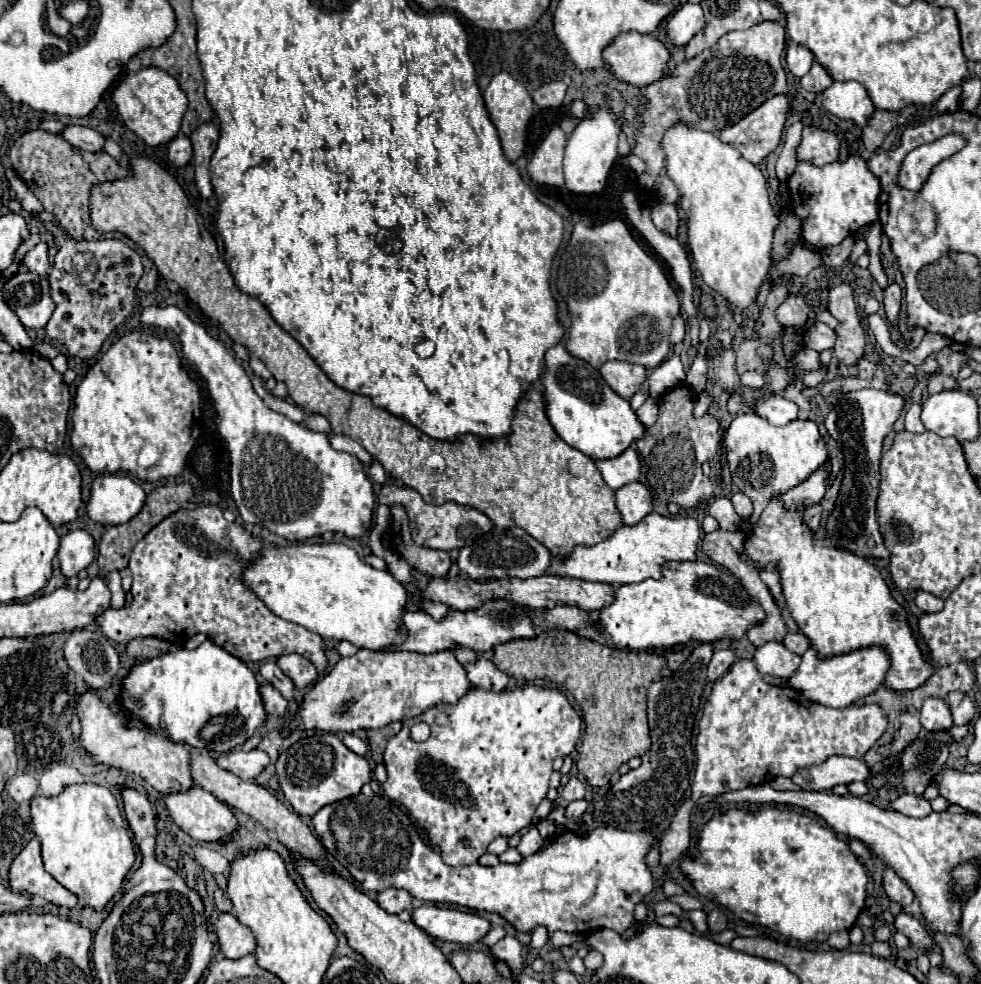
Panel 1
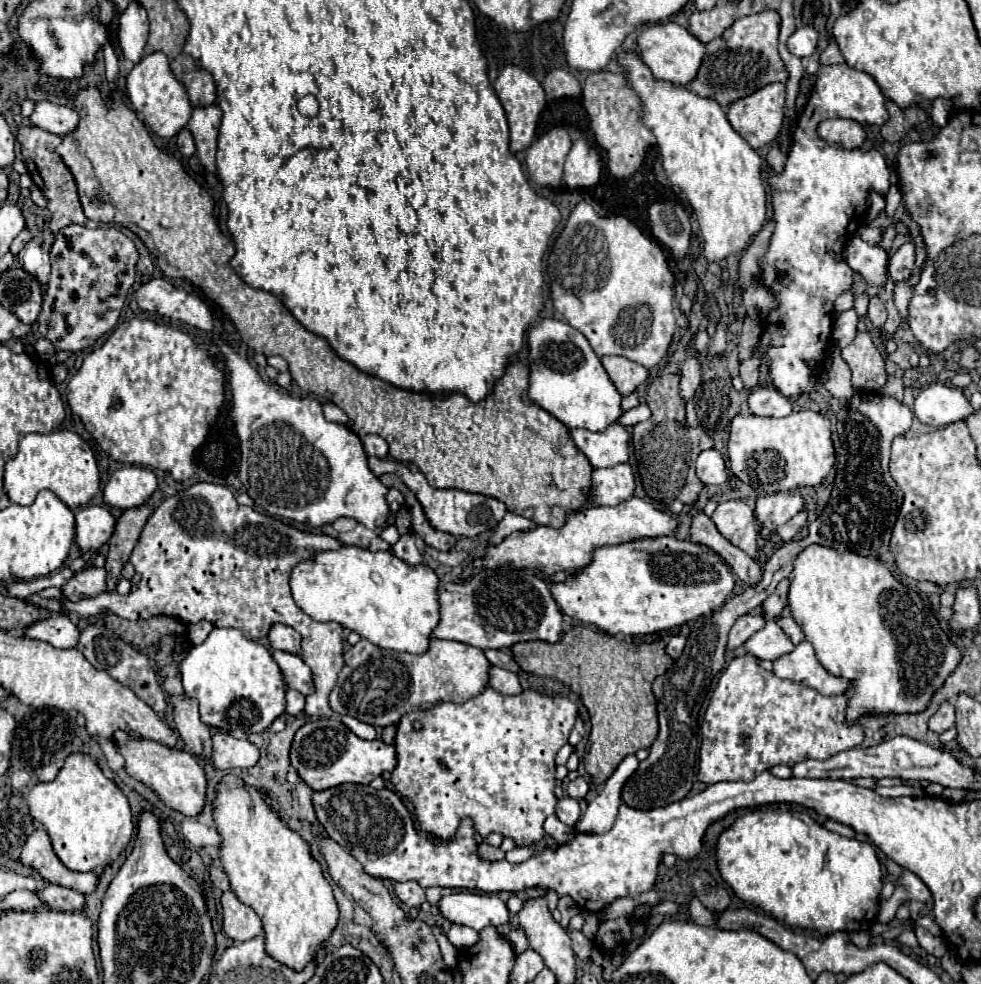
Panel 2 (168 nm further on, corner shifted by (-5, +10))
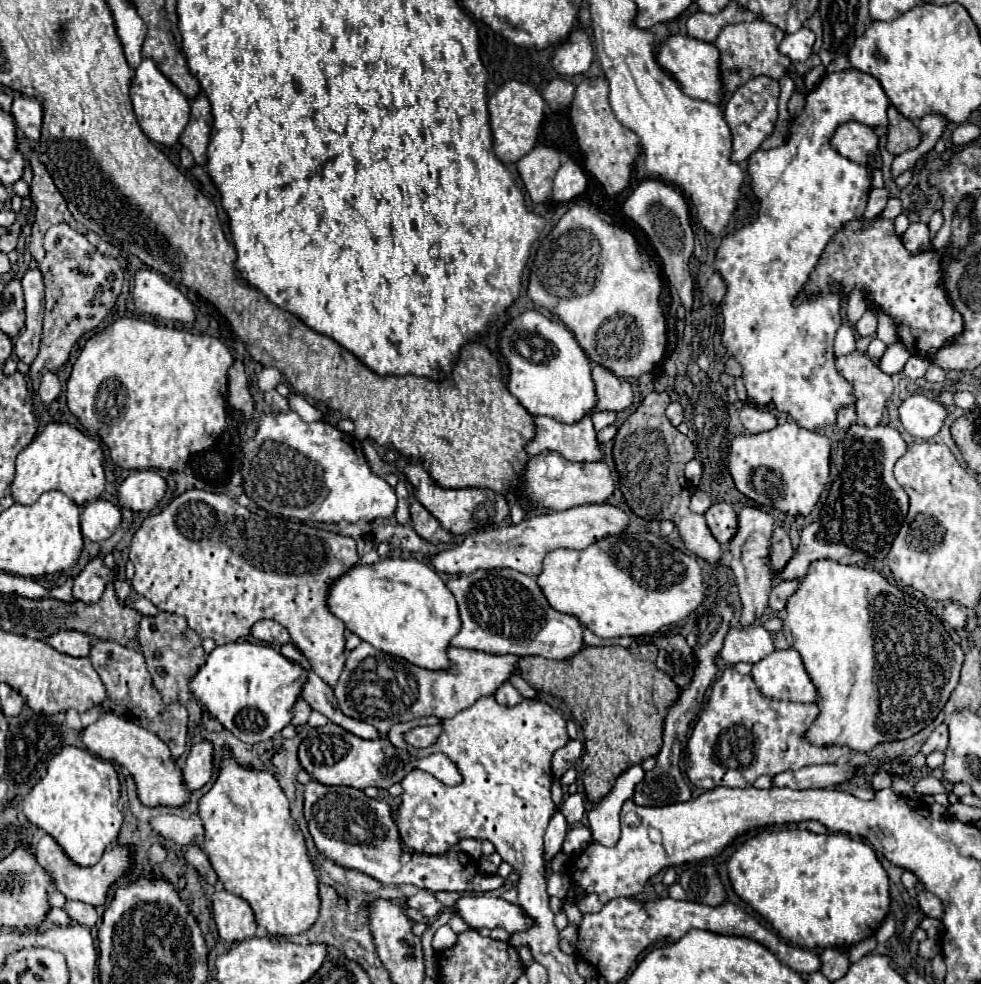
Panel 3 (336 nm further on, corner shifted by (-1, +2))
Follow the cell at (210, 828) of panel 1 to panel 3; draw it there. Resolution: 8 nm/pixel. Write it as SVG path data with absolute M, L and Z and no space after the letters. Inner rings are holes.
M103 713L97 723L81 731L81 739L91 753L99 755L105 761L115 761L129 771L135 781L137 797L145 807L183 807L185 803L189 803L191 789L187 789L185 785L183 771L171 757L169 747L151 731L113 713Z

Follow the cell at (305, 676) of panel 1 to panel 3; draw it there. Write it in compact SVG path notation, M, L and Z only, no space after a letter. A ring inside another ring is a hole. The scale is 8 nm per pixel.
M261 619L253 625L251 629L251 635L267 645L273 645L273 647L281 647L285 643L289 643L289 633L283 625L279 625L277 621L271 621L271 619Z

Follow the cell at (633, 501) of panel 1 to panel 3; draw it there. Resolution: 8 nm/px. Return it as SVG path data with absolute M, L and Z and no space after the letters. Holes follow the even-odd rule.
M537 455L531 457L525 473L519 495L525 495L537 505L543 505L551 511L565 511L569 507L585 503L605 503L617 489L617 475L607 463L569 463L561 455Z

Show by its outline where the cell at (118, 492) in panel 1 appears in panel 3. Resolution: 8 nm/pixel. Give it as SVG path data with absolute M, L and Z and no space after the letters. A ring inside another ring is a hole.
M135 471L119 487L119 503L123 509L149 511L157 507L167 489L165 479L155 471Z

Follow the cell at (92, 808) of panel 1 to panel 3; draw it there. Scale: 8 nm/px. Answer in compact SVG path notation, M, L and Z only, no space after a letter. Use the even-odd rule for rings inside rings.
M63 747L47 765L47 775L23 799L23 813L29 823L51 835L65 855L79 867L95 865L105 847L113 845L125 823L117 807L119 781L113 765L91 755L87 749Z

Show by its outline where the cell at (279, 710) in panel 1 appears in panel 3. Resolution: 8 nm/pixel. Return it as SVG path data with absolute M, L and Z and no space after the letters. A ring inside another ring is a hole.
M297 699L297 703L295 703L295 707L293 707L293 725L295 727L299 727L299 725L305 725L307 723L307 719L309 719L309 713L311 713L311 707L303 701L303 699Z

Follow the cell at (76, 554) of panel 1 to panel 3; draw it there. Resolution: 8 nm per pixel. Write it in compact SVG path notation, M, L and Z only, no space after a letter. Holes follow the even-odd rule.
M91 501L81 511L81 533L85 539L99 543L109 539L121 523L121 511L109 501Z

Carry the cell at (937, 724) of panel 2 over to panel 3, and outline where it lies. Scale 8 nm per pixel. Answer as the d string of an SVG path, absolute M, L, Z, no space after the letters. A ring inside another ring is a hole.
M941 723L939 727L933 729L931 737L923 743L921 751L923 751L925 755L929 755L929 753L933 753L933 751L945 751L945 749L947 749L947 741L949 741L949 731L947 731L947 725Z

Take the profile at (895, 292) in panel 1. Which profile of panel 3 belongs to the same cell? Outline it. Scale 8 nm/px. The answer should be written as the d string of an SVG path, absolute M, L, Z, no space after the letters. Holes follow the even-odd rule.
M913 223L903 235L903 245L911 255L917 255L929 243L929 229L923 223Z

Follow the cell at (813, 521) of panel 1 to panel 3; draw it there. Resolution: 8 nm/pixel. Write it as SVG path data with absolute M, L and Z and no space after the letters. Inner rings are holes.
M783 527L775 529L773 535L773 553L771 553L771 567L773 573L781 571L781 567L785 567L785 563L793 557L793 547L791 547L791 539L787 535L787 531Z

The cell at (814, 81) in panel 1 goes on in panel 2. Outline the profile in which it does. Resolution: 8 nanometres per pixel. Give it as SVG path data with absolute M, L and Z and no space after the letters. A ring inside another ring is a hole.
M831 41L827 45L827 49L821 53L821 65L837 65L837 63L843 63L843 61L845 59L843 59L843 55L841 55L841 51L839 51L835 41Z

